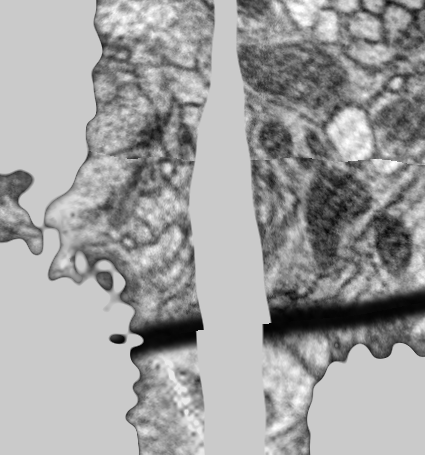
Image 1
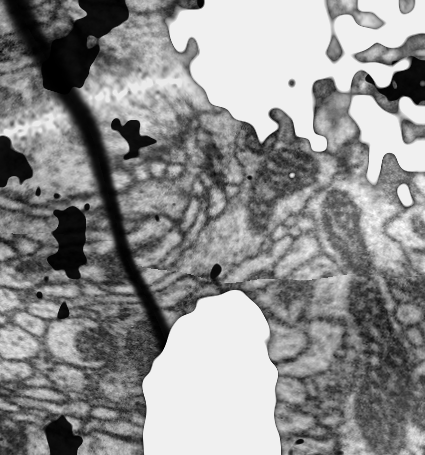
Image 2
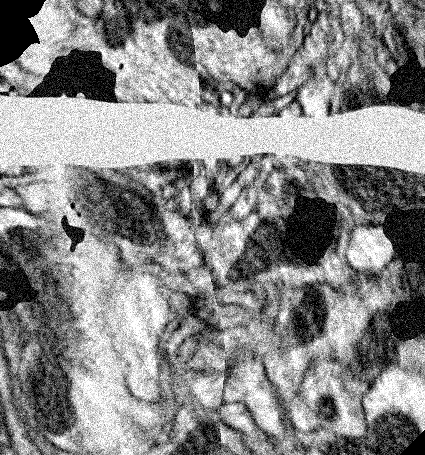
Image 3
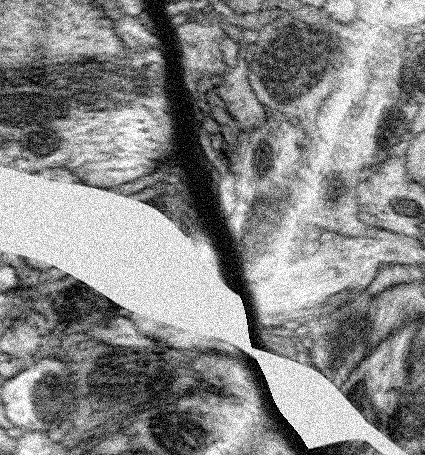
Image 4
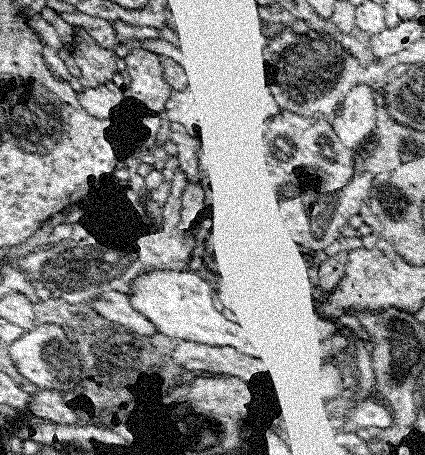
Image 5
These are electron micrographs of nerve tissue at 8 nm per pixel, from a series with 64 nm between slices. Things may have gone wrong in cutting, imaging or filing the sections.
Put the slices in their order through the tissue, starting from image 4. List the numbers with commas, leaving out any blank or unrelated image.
4, 5, 3, 1, 2

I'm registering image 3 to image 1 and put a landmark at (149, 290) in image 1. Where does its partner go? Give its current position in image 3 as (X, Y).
(151, 245)

